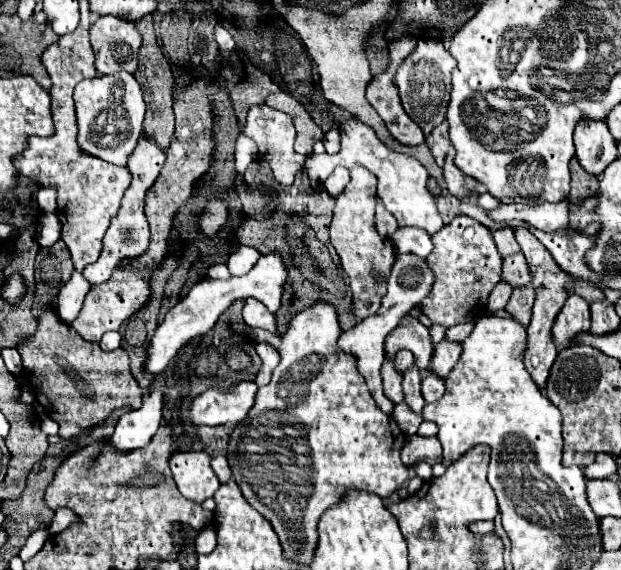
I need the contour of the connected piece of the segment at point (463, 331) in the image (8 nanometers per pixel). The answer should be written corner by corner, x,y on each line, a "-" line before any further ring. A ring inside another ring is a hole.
473,321
471,323
463,323
463,325
455,325
455,327
447,329
445,339
451,341
451,343
461,343
471,333
471,329
473,329

